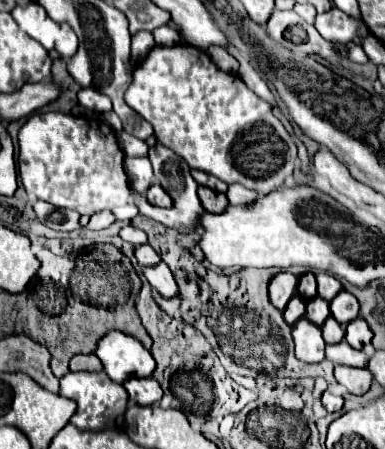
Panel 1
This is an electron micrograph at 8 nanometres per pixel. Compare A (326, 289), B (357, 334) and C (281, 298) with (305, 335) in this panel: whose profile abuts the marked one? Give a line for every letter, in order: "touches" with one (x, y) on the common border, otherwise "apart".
A: apart
B: apart
C: apart

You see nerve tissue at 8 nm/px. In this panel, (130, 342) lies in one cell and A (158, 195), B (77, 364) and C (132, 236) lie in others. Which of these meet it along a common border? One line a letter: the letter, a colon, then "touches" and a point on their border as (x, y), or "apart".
A: apart
B: touches (100, 360)
C: apart

